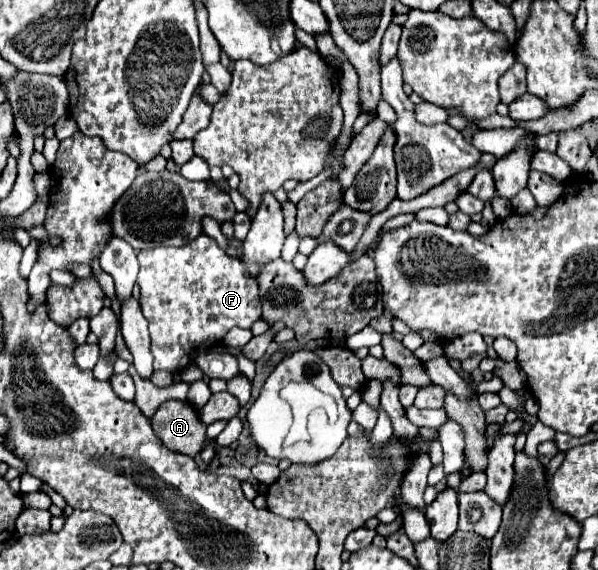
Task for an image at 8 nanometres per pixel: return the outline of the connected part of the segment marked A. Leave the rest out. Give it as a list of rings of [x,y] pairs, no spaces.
[[[166,400],[150,418],[154,434],[172,452],[196,458],[206,440],[206,424],[186,400]]]

